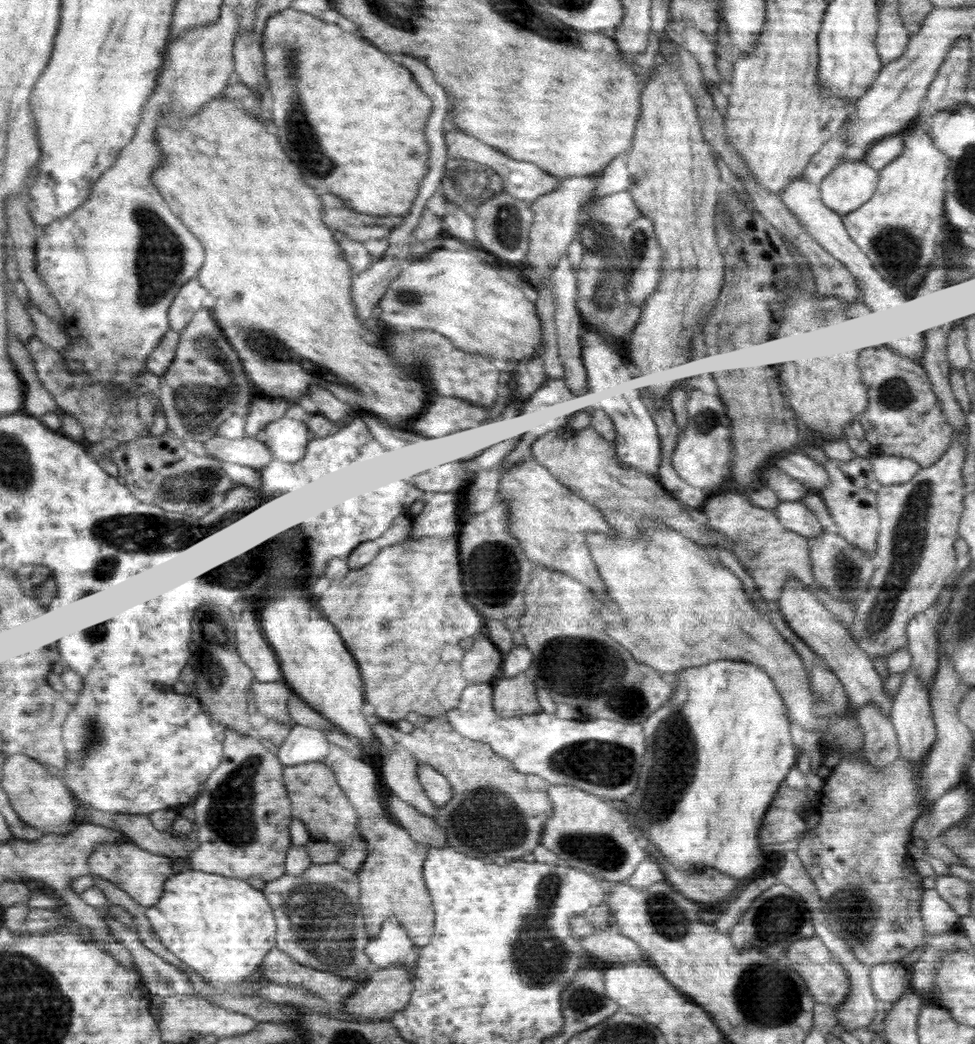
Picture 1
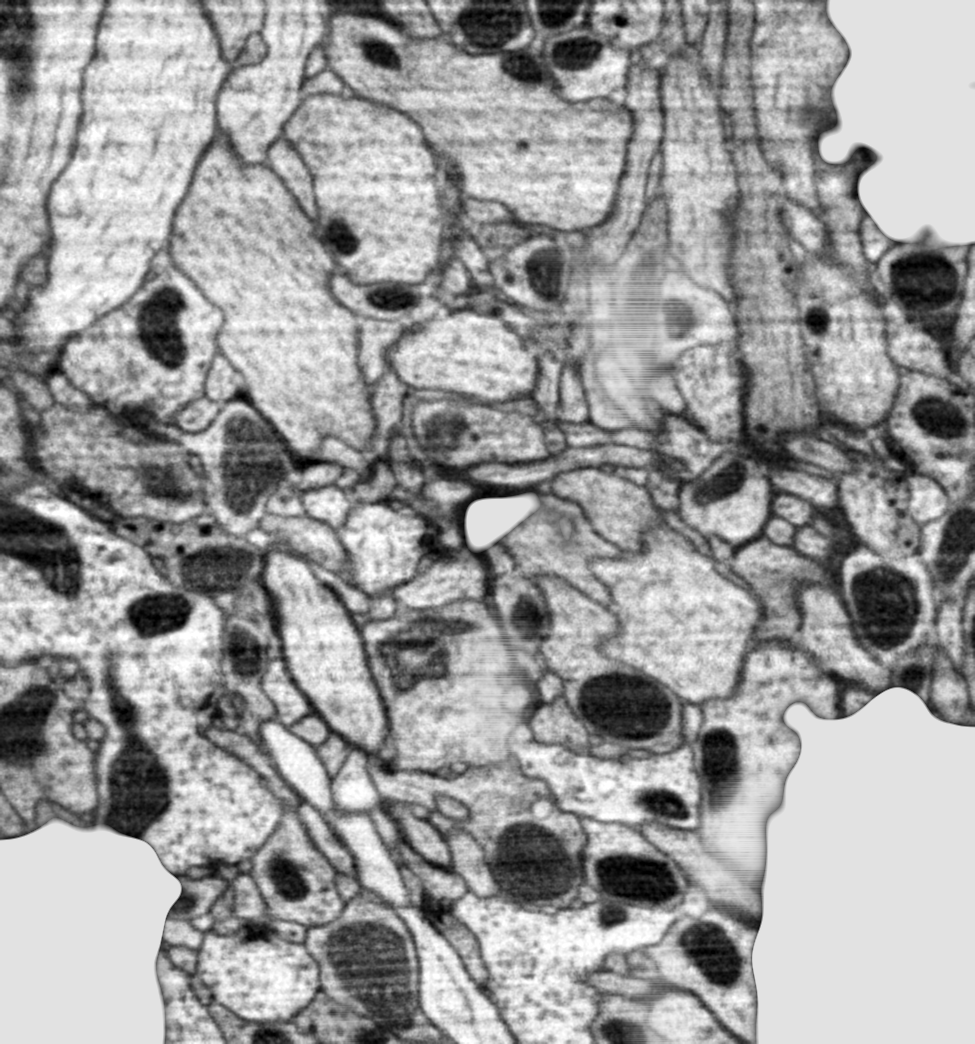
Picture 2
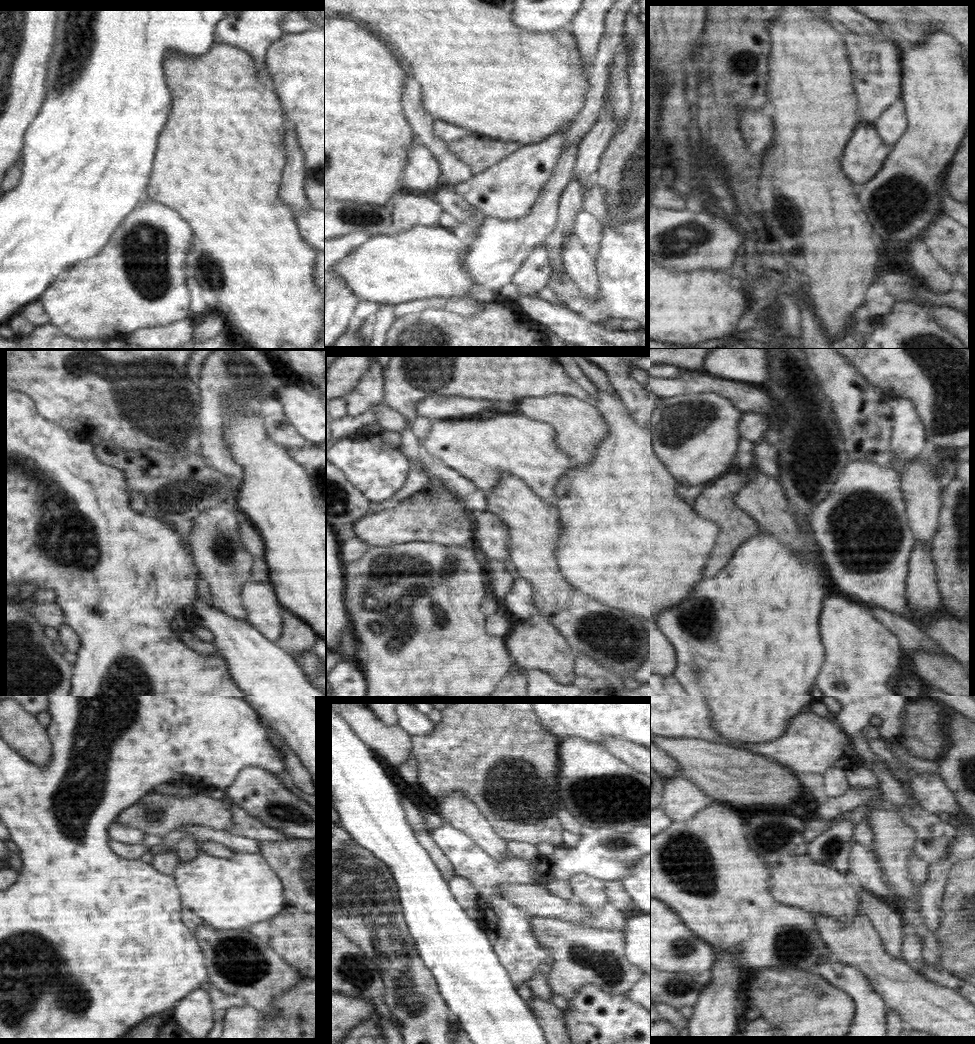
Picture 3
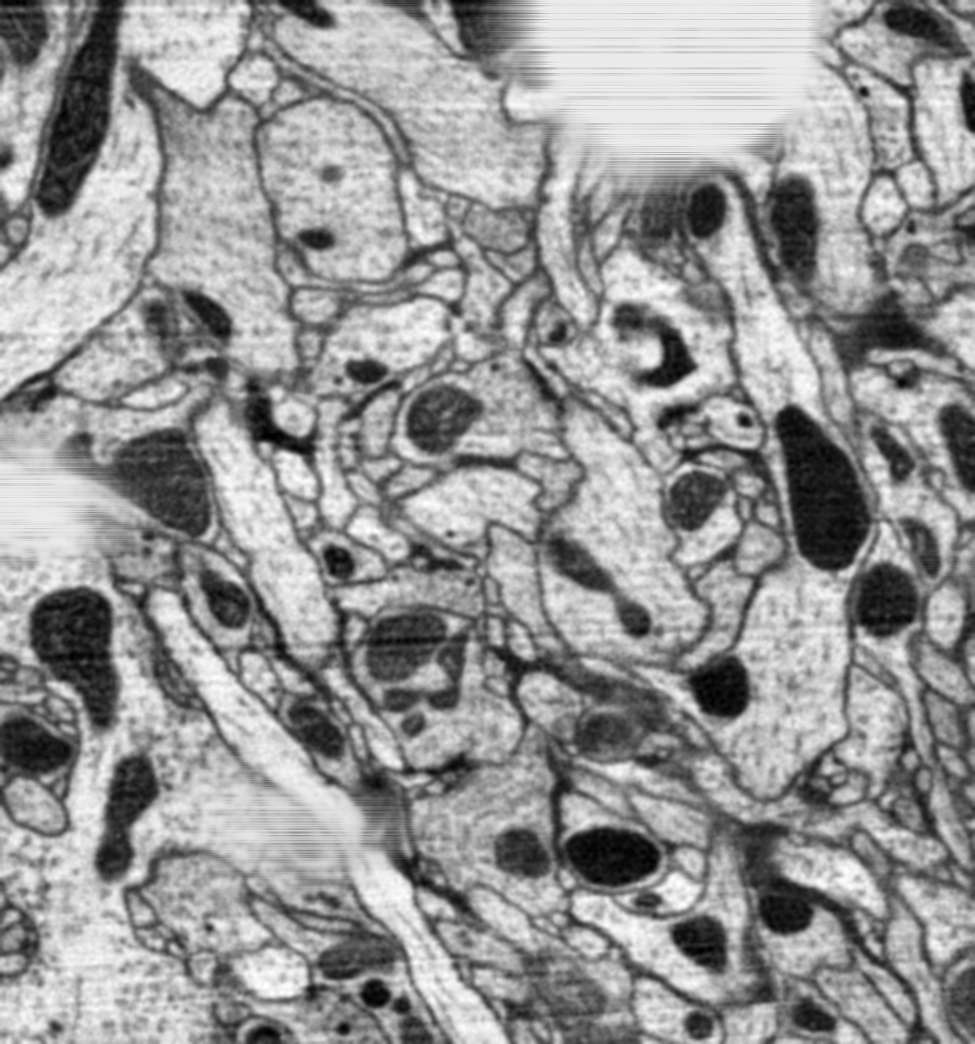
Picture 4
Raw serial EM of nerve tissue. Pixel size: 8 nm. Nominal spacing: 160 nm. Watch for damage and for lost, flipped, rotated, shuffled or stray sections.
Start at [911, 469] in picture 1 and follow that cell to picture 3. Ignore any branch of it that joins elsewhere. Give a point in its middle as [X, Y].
[909, 437]

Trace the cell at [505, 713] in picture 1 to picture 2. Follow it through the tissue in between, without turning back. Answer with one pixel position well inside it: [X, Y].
[554, 723]

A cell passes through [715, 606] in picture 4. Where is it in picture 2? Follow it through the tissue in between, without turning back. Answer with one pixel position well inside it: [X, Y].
[775, 573]

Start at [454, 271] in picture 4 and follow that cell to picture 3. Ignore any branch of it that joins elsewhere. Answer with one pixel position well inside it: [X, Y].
[413, 210]

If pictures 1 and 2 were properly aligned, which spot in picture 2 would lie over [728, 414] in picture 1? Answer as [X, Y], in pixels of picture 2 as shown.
[762, 453]

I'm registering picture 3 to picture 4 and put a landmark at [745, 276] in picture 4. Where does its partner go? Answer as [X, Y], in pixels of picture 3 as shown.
[726, 209]

